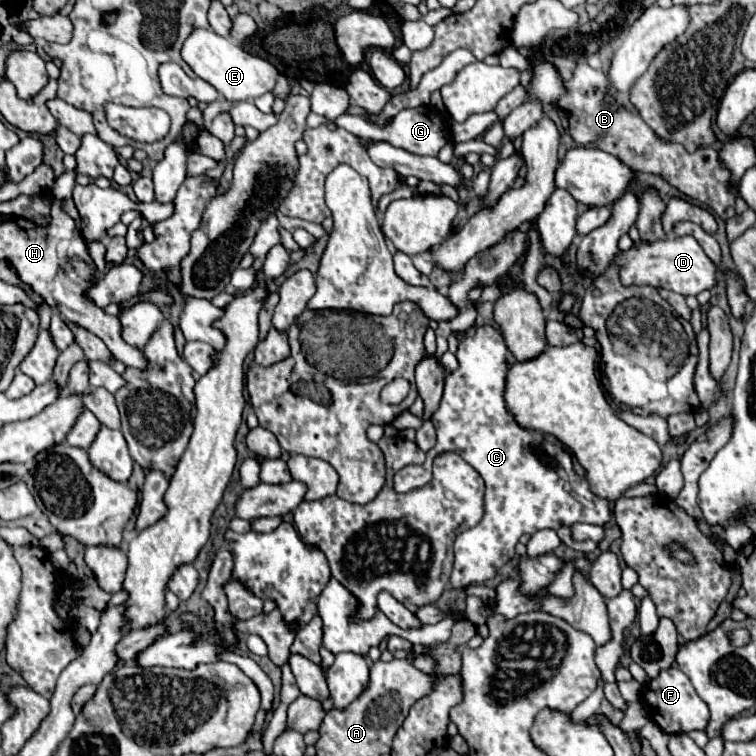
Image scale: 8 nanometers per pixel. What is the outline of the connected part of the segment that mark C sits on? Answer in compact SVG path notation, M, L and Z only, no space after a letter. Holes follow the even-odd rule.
M490 325L478 327L472 337L460 343L456 359L460 367L452 375L446 375L444 397L430 419L436 427L438 441L434 449L428 451L426 463L432 463L432 457L442 451L454 451L462 455L462 459L470 463L486 483L482 521L460 533L454 541L456 559L450 585L454 589L462 589L472 583L492 579L496 569L516 555L514 547L522 533L532 535L540 529L558 531L562 525L570 527L574 523L604 525L610 521L610 503L588 489L586 477L574 473L572 457L568 457L564 449L556 449L546 443L542 433L522 429L506 411L502 393L510 365L506 361L506 343L502 333ZM562 469L566 471L572 489L592 501L592 507L580 505L564 491L564 483L558 473Z

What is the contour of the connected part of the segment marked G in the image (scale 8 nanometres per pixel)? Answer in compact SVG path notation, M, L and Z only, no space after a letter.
M424 105L424 107L416 107L416 109L404 109L386 127L376 127L376 125L368 123L364 117L358 117L358 115L340 115L334 123L338 127L344 127L346 131L362 137L362 139L388 141L394 147L406 149L406 151L416 153L416 155L432 155L432 157L436 157L438 151L448 143L448 127L446 127L442 115L432 105Z

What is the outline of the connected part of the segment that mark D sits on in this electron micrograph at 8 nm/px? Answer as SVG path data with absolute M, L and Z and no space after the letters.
M670 235L664 241L640 241L640 245L630 247L628 251L620 251L614 259L614 265L618 267L620 281L624 285L650 285L656 289L680 293L684 297L698 295L700 291L712 289L716 285L714 263L704 255L698 241L690 235Z

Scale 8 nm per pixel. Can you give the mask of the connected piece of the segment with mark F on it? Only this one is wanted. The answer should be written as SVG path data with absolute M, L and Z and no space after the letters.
M672 665L670 669L664 669L656 679L648 681L644 685L642 697L644 697L644 707L648 711L648 717L656 725L660 725L666 733L690 733L696 729L706 729L708 725L710 711L706 703L698 697L690 679L676 665Z

